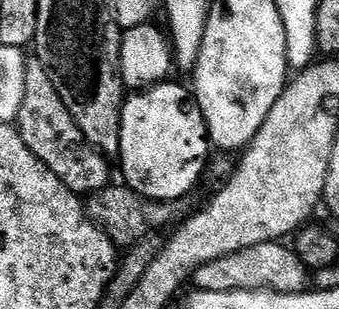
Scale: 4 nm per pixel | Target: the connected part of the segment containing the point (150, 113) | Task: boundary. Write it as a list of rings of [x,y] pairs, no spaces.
[[[167,80],[157,86],[151,86],[150,89],[141,92],[134,92],[129,95],[122,103],[122,123],[120,124],[120,144],[118,145],[118,154],[122,158],[122,174],[125,185],[133,190],[135,194],[147,199],[157,200],[159,202],[175,202],[181,201],[199,180],[208,160],[208,148],[210,149],[210,141],[206,132],[206,121],[202,119],[202,113],[194,100],[193,93],[189,89],[186,90],[182,86],[177,86],[174,80]]]

